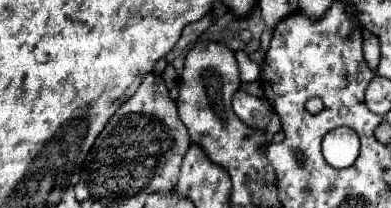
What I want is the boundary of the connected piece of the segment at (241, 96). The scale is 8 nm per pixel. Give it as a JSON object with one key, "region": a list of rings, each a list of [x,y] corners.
{"region":[[[238,90],[234,94],[232,108],[242,122],[246,122],[248,126],[254,126],[254,128],[266,128],[266,124],[270,120],[270,110],[272,110],[268,102],[264,102],[262,98],[250,96],[244,90]]]}

